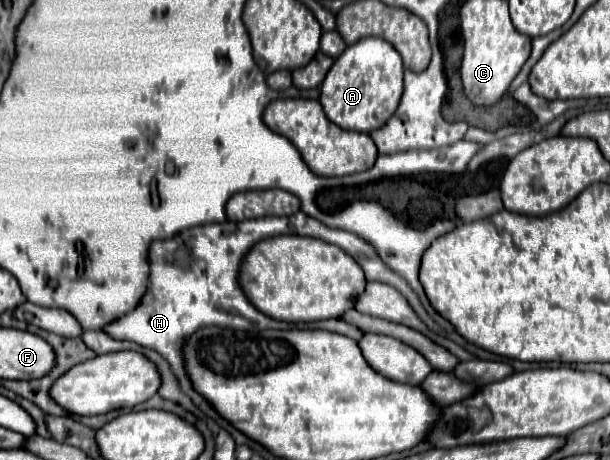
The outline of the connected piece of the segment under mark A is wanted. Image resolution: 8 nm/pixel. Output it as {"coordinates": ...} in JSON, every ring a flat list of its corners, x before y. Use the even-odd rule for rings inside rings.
{"coordinates":[[368,36,346,46,346,50,334,60,320,86,320,104,328,120,344,130,372,132,394,114,402,96,404,64,400,54,384,38]]}

